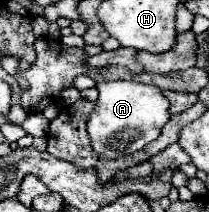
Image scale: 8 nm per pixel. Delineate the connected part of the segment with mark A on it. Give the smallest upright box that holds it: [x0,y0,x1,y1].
[88,81,170,159]

